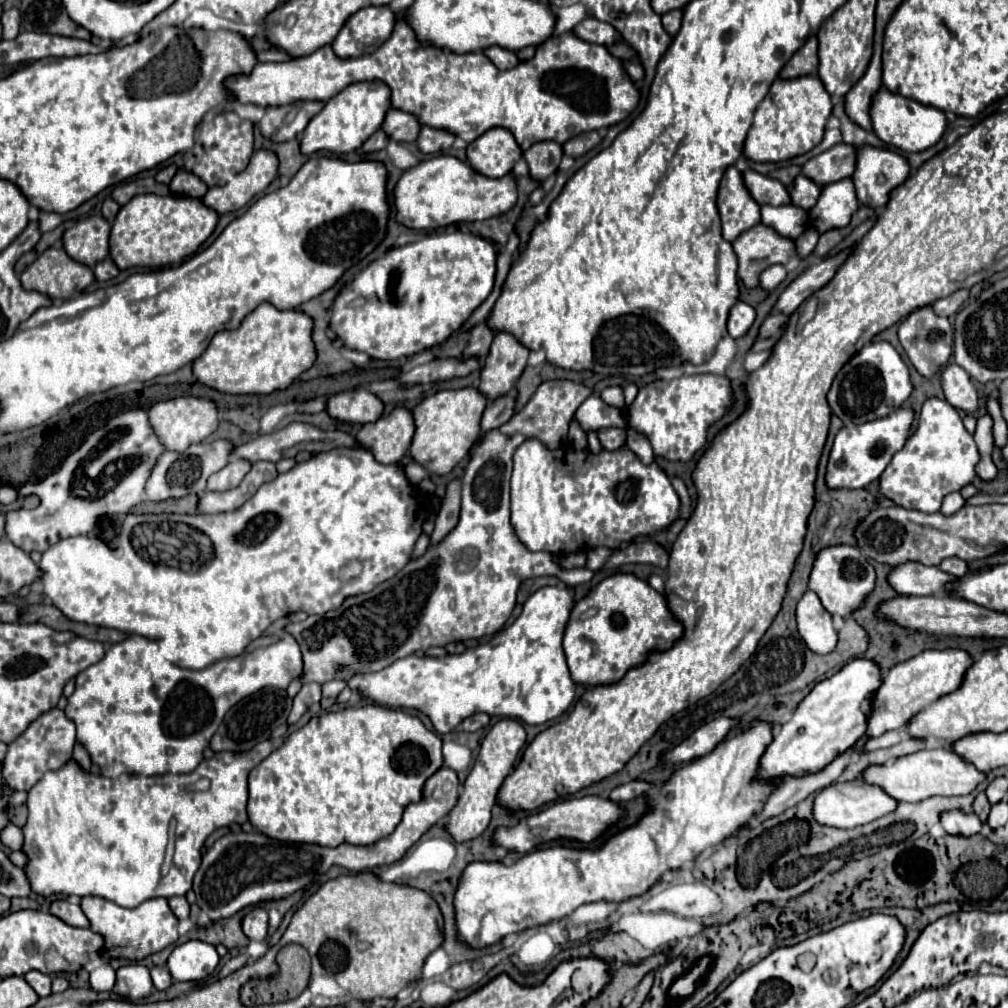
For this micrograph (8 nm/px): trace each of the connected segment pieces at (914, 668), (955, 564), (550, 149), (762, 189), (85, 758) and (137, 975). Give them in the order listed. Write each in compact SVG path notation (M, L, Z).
M928 649L892 667L888 673L882 675L882 685L876 689L872 697L872 713L868 717L866 737L880 737L886 731L896 731L904 727L910 721L910 717L914 717L920 709L940 699L942 695L956 691L970 665L972 659L968 653L962 653L962 649Z
M958 557L944 559L944 561L940 563L940 569L942 569L942 571L948 571L948 573L954 573L956 577L962 577L970 571L970 569L968 569L968 563L962 561L962 559L958 559Z
M542 141L538 145L532 145L528 151L524 151L524 157L530 167L530 177L542 183L544 179L548 179L558 171L562 159L562 145L554 141Z
M752 169L744 171L742 177L750 195L756 199L758 205L788 205L792 201L788 187L782 185L778 179L770 179Z
M78 742L75 743L72 757L82 767L82 769L84 769L84 771L90 771L92 765L90 756L85 748Z
M124 965L116 971L114 993L132 1001L140 1001L150 995L154 983L150 977L150 969L144 965Z

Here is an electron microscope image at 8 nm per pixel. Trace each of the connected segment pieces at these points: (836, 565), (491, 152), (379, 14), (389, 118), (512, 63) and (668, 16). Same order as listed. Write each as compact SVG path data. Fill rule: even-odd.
M836 545L830 549L822 549L810 573L810 589L820 597L826 611L830 615L840 615L844 619L850 617L860 607L864 607L864 601L874 591L874 585L876 585L874 567L862 555L862 551L852 545Z
M494 127L474 139L468 149L468 163L486 177L504 177L512 171L514 163L522 155L522 149L514 141L508 129Z
M388 5L360 9L346 21L334 39L334 53L342 59L374 53L392 35L394 23L396 15Z
M390 109L390 113L386 115L382 129L386 129L386 133L390 135L392 141L398 143L412 143L418 139L420 135L420 121L416 115L400 111L400 109Z
M496 45L484 49L484 55L486 55L498 69L512 69L512 67L516 67L516 65L520 63L514 51L508 51L508 49L502 49L502 47L496 47Z
M674 9L670 13L664 13L662 15L662 25L670 35L676 35L680 31L680 25L682 25L682 11Z

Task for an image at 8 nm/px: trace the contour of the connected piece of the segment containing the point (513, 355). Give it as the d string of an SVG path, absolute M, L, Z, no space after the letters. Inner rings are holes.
M498 331L484 361L478 389L482 389L490 401L512 391L516 379L526 367L528 353L530 351L512 333Z

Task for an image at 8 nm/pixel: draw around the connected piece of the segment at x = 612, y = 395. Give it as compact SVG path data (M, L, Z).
M606 387L602 391L602 399L608 405L614 405L614 407L622 407L624 405L624 395L622 395L622 389L620 387Z

